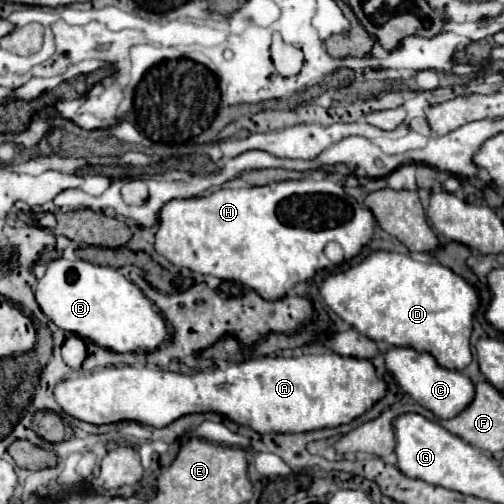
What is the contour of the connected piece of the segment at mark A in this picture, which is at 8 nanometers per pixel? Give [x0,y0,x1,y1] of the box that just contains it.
[55,353,387,433]

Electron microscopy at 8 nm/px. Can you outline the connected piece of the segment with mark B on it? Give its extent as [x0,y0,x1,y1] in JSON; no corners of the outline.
[35,259,171,351]

